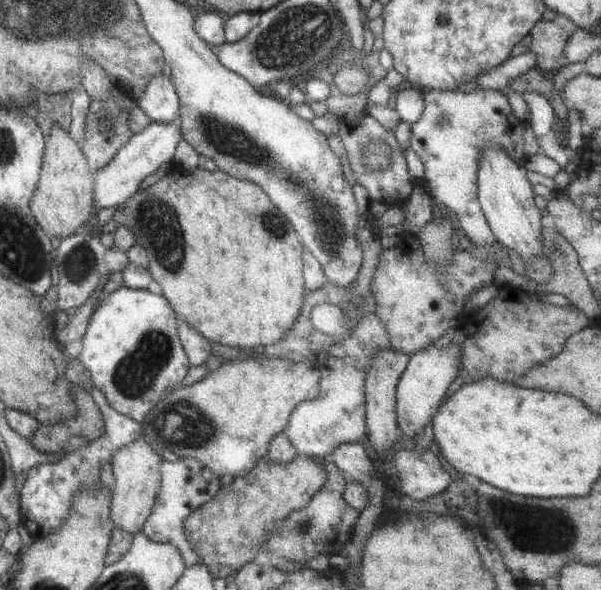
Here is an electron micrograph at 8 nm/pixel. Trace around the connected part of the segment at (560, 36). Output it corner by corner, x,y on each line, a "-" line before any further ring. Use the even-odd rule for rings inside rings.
539,21
530,29
529,51
535,56
534,66
542,71
556,72
567,64
562,54
570,32
554,21

